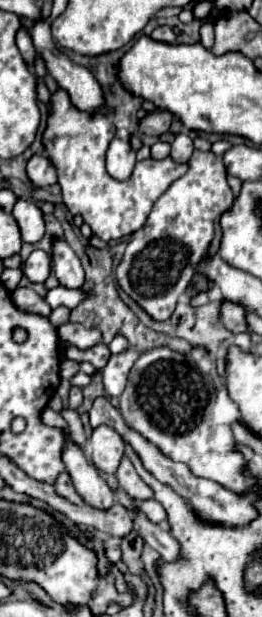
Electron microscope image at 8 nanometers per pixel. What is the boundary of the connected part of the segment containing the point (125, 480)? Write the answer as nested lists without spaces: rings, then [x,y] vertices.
[[[123,455],[121,465],[119,465],[115,475],[119,479],[119,487],[123,491],[127,491],[135,501],[145,501],[145,499],[153,497],[153,489],[149,489],[149,485],[137,475],[137,471],[127,455]]]

